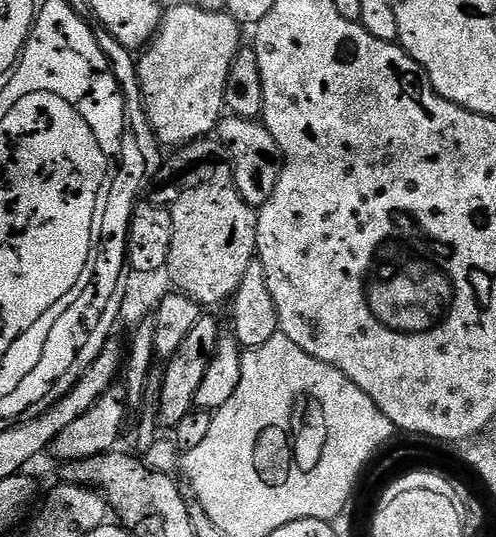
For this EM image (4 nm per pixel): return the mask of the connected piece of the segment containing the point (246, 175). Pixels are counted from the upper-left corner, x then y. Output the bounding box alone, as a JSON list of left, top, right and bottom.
[214,115,282,207]

